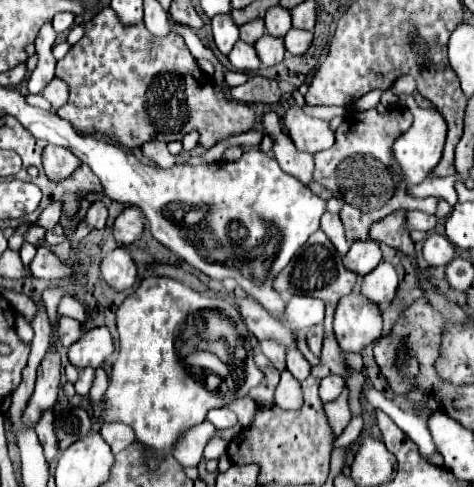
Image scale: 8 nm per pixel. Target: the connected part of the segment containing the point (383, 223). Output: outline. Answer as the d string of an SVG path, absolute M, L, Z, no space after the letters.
M404 211L392 213L370 227L370 239L378 243L386 243L392 249L398 249L406 255L414 255L414 243L410 239L410 231L404 229Z

